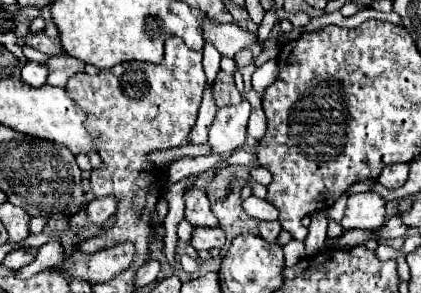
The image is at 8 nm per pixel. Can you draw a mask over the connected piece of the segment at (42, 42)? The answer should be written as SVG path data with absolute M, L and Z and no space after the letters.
M44 30L36 32L36 34L28 32L24 36L24 42L26 42L26 46L32 46L34 50L38 50L38 52L42 52L46 56L60 56L60 54L64 54L64 48L60 44L60 36L52 38Z

